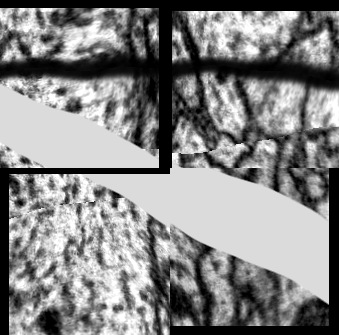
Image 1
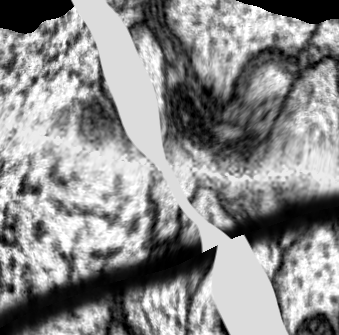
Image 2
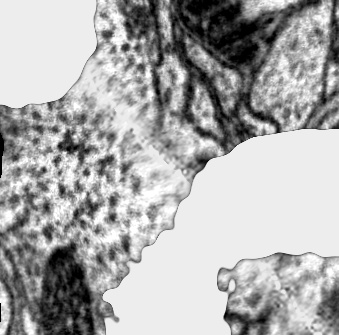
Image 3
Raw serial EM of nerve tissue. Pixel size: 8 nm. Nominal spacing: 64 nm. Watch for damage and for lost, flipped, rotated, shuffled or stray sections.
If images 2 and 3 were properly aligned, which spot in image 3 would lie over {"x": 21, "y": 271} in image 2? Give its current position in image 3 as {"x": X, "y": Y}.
{"x": 76, "y": 167}

